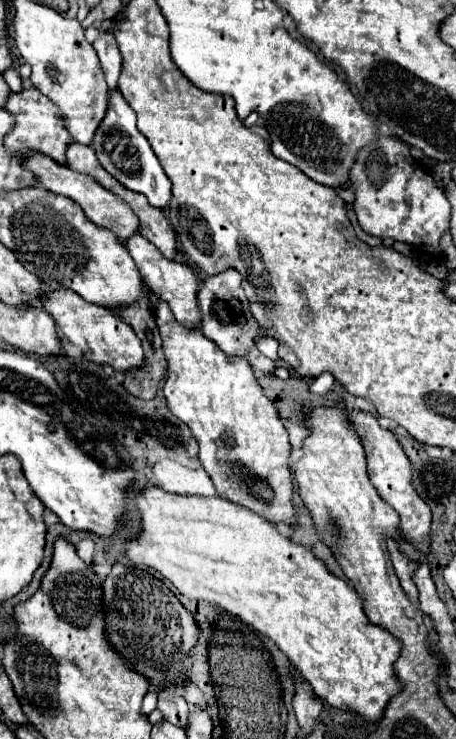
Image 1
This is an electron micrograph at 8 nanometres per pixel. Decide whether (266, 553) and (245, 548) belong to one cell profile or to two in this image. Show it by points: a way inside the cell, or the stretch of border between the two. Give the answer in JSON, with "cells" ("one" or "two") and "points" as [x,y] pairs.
{"cells":"one","points":[[256,548]]}

